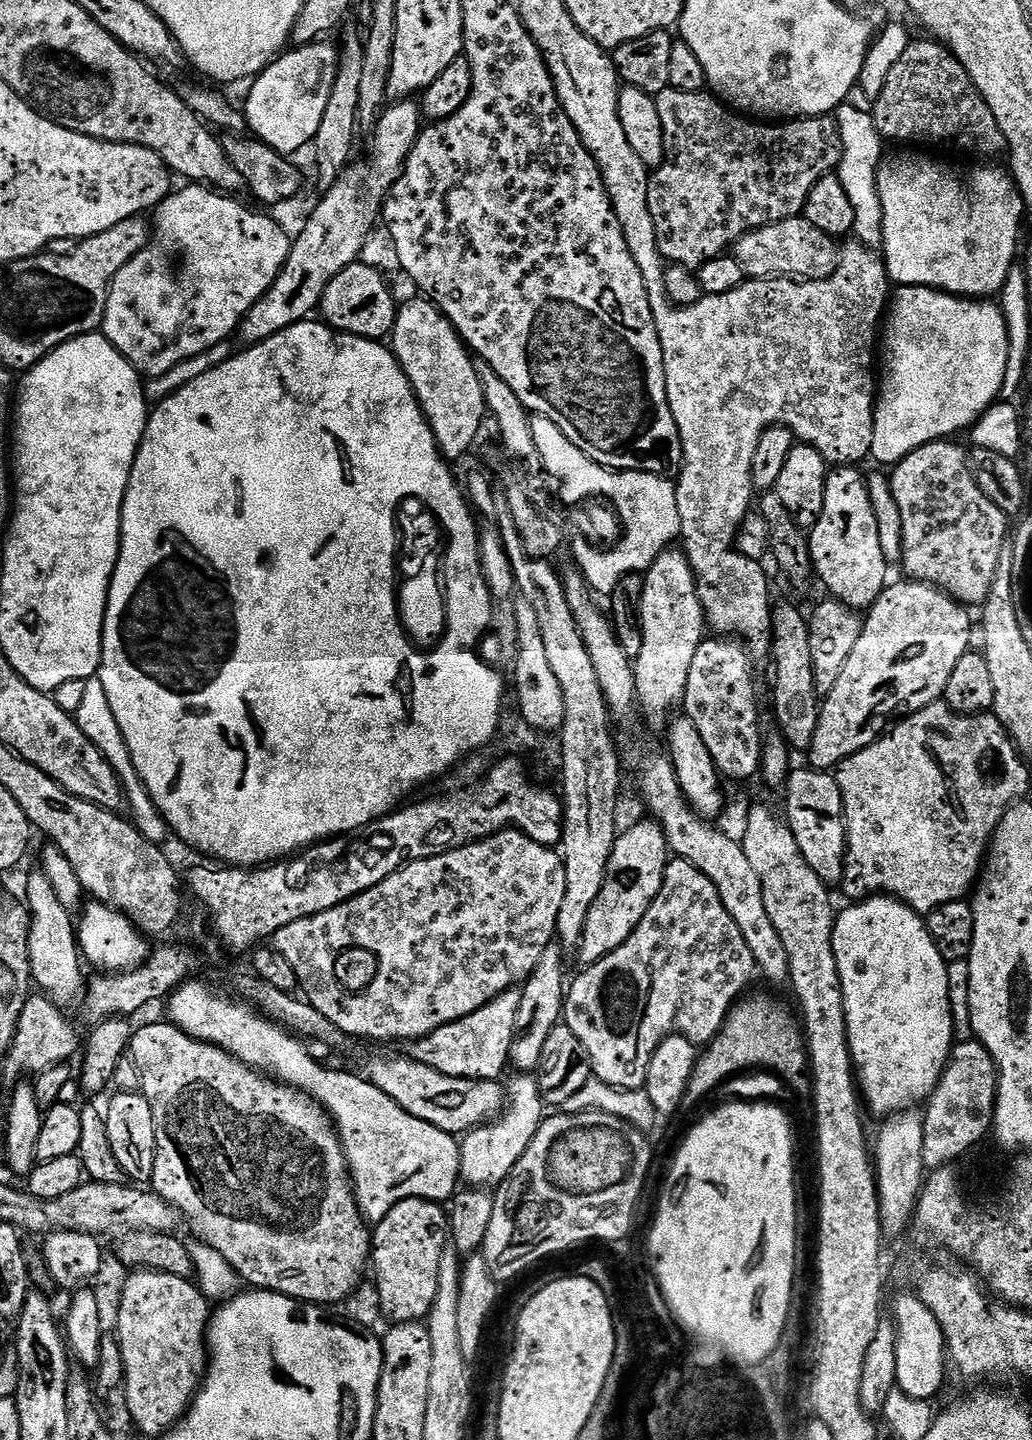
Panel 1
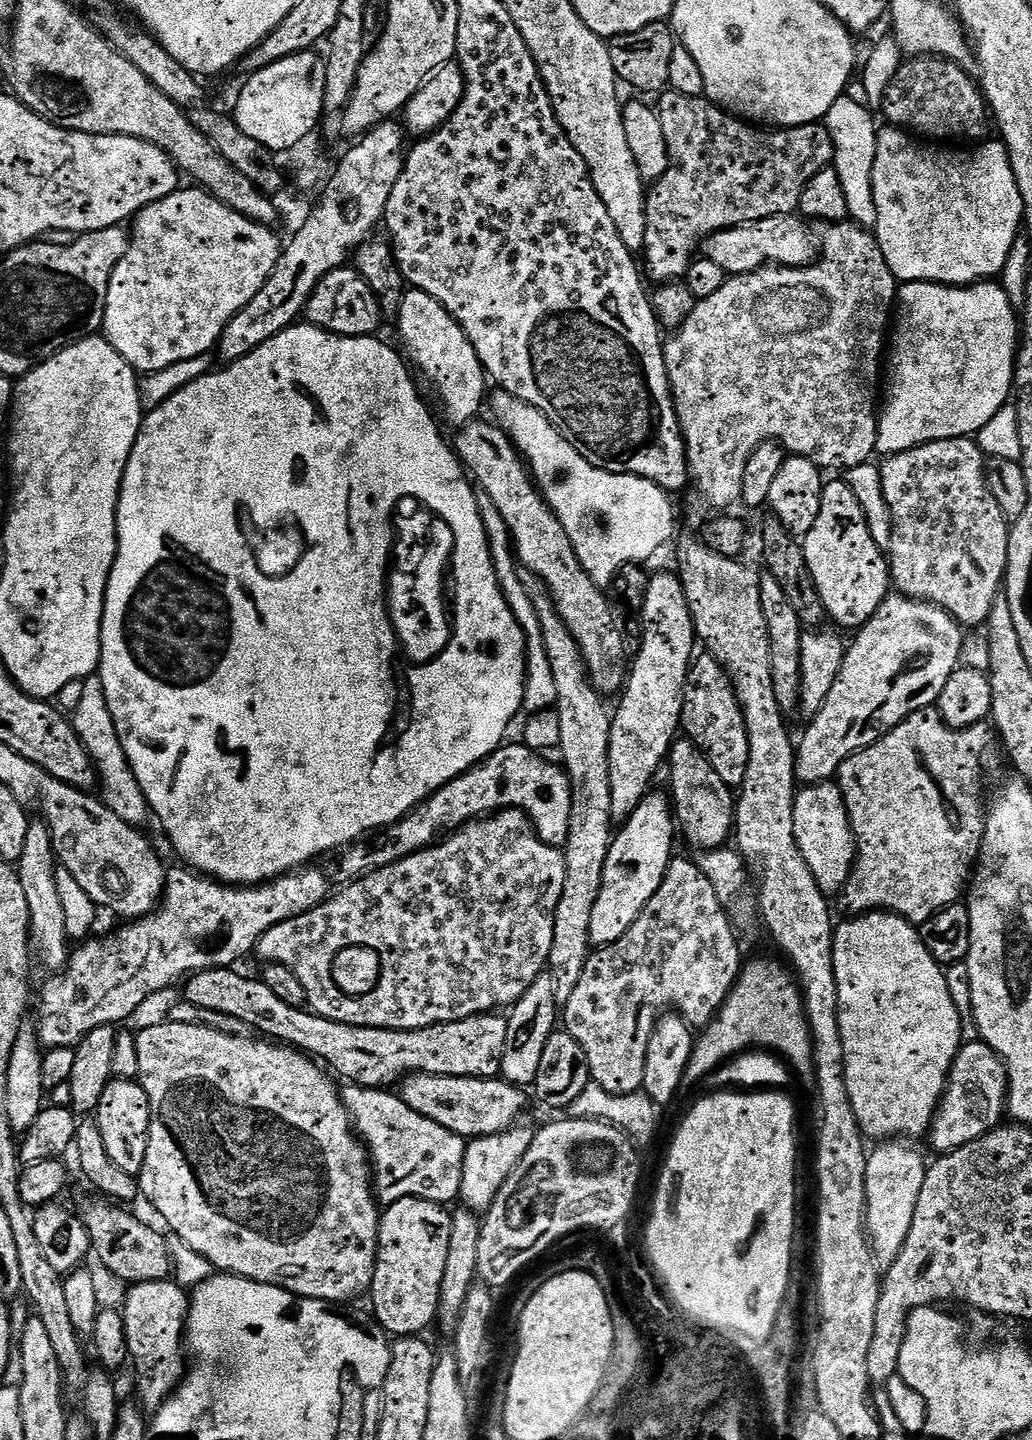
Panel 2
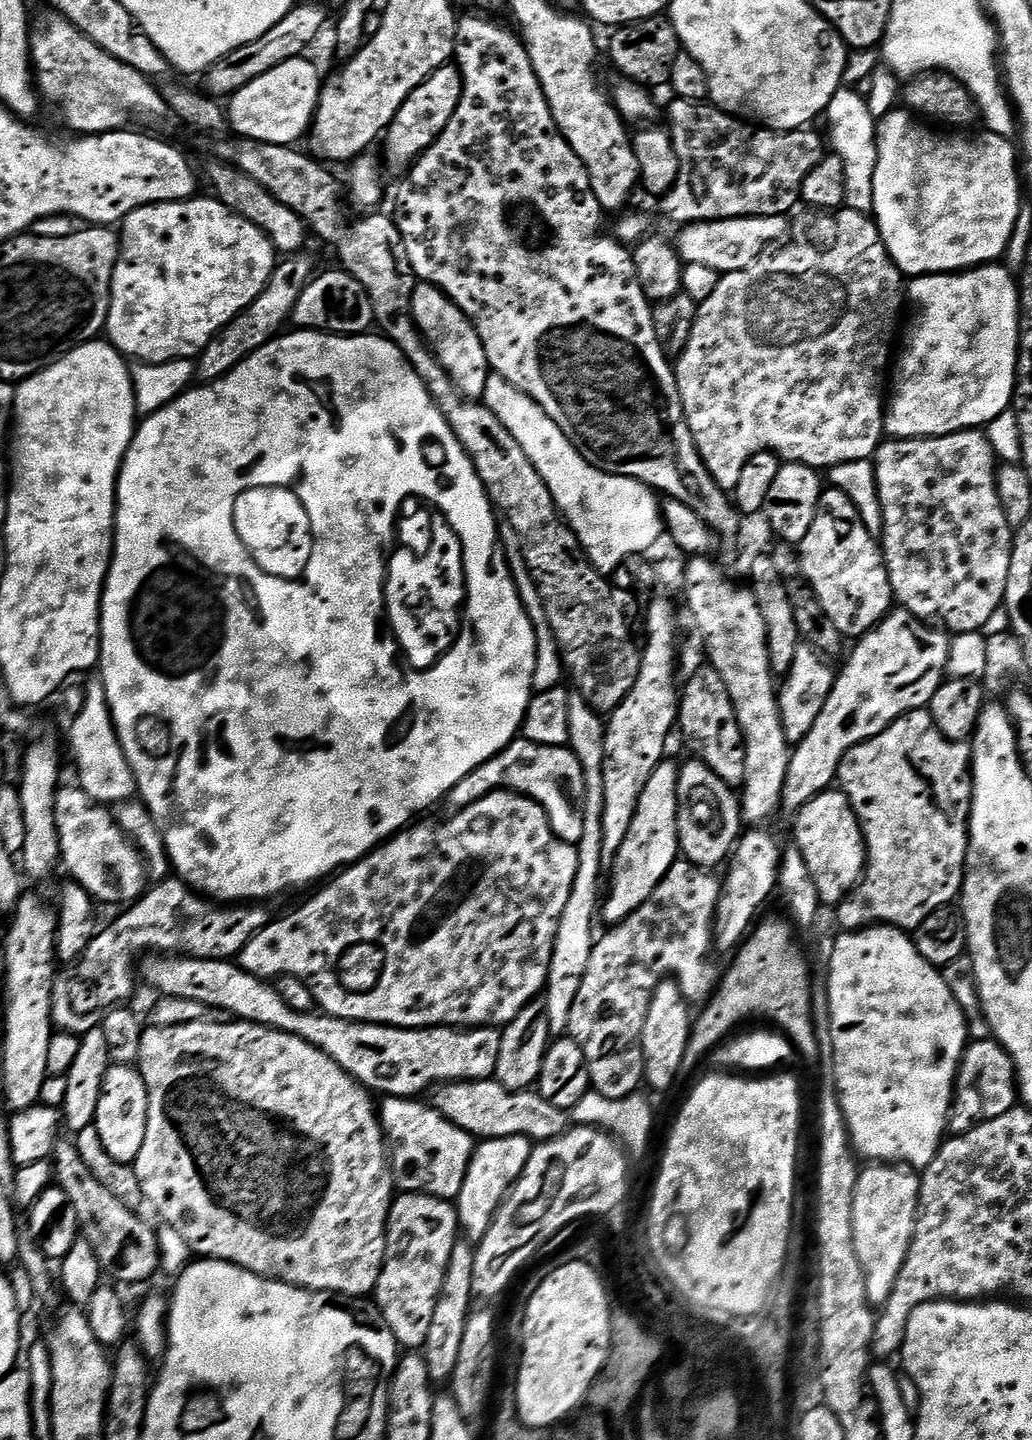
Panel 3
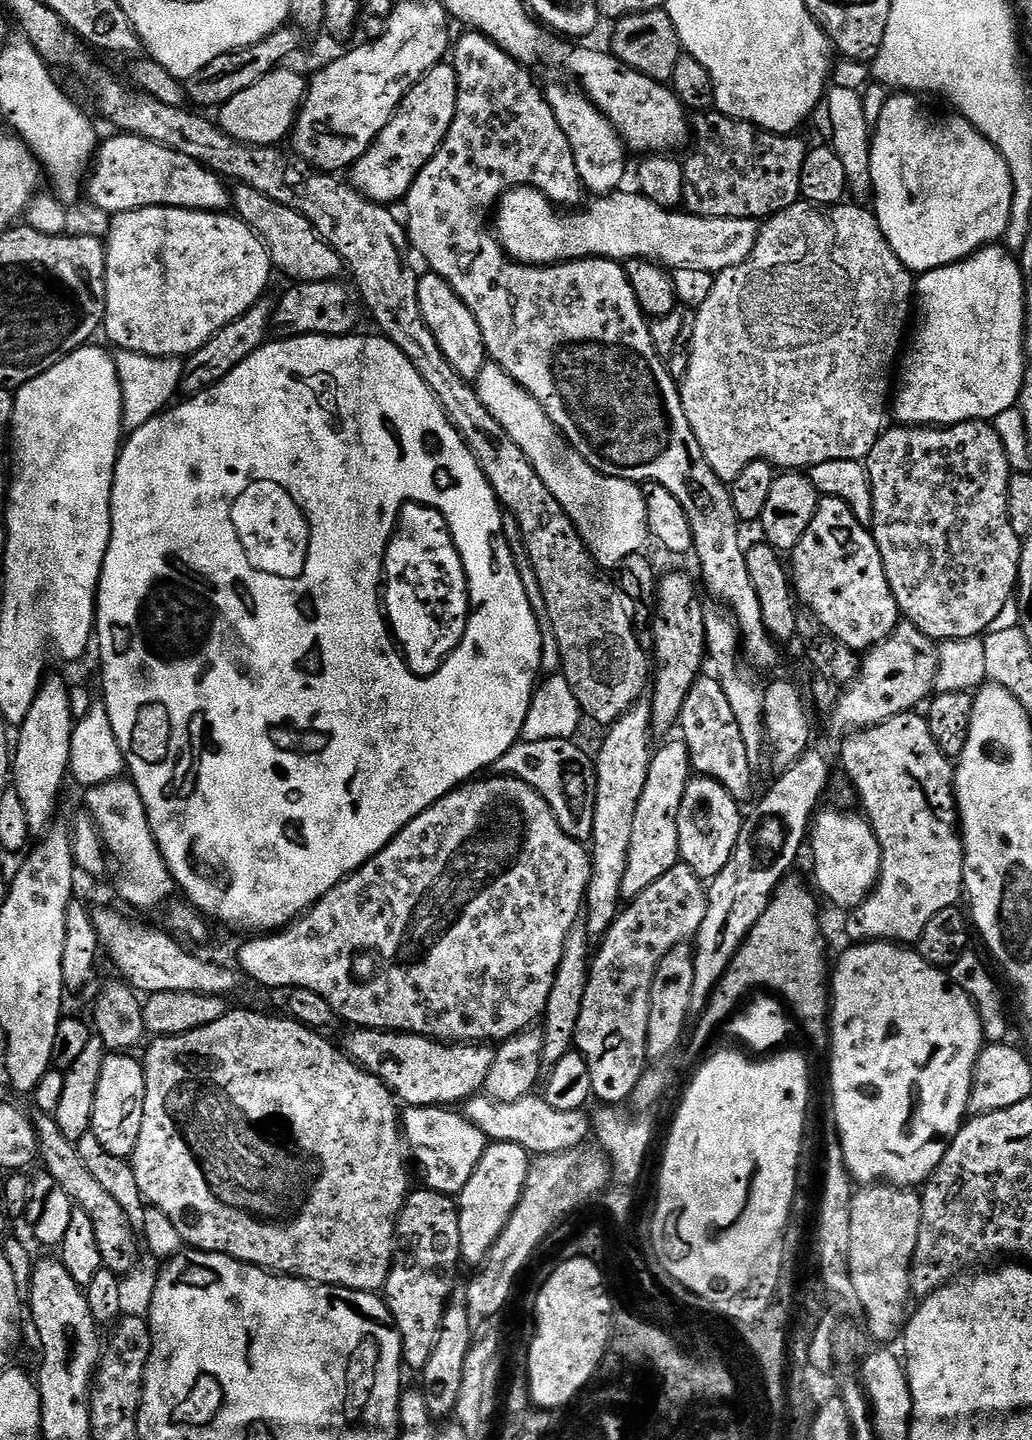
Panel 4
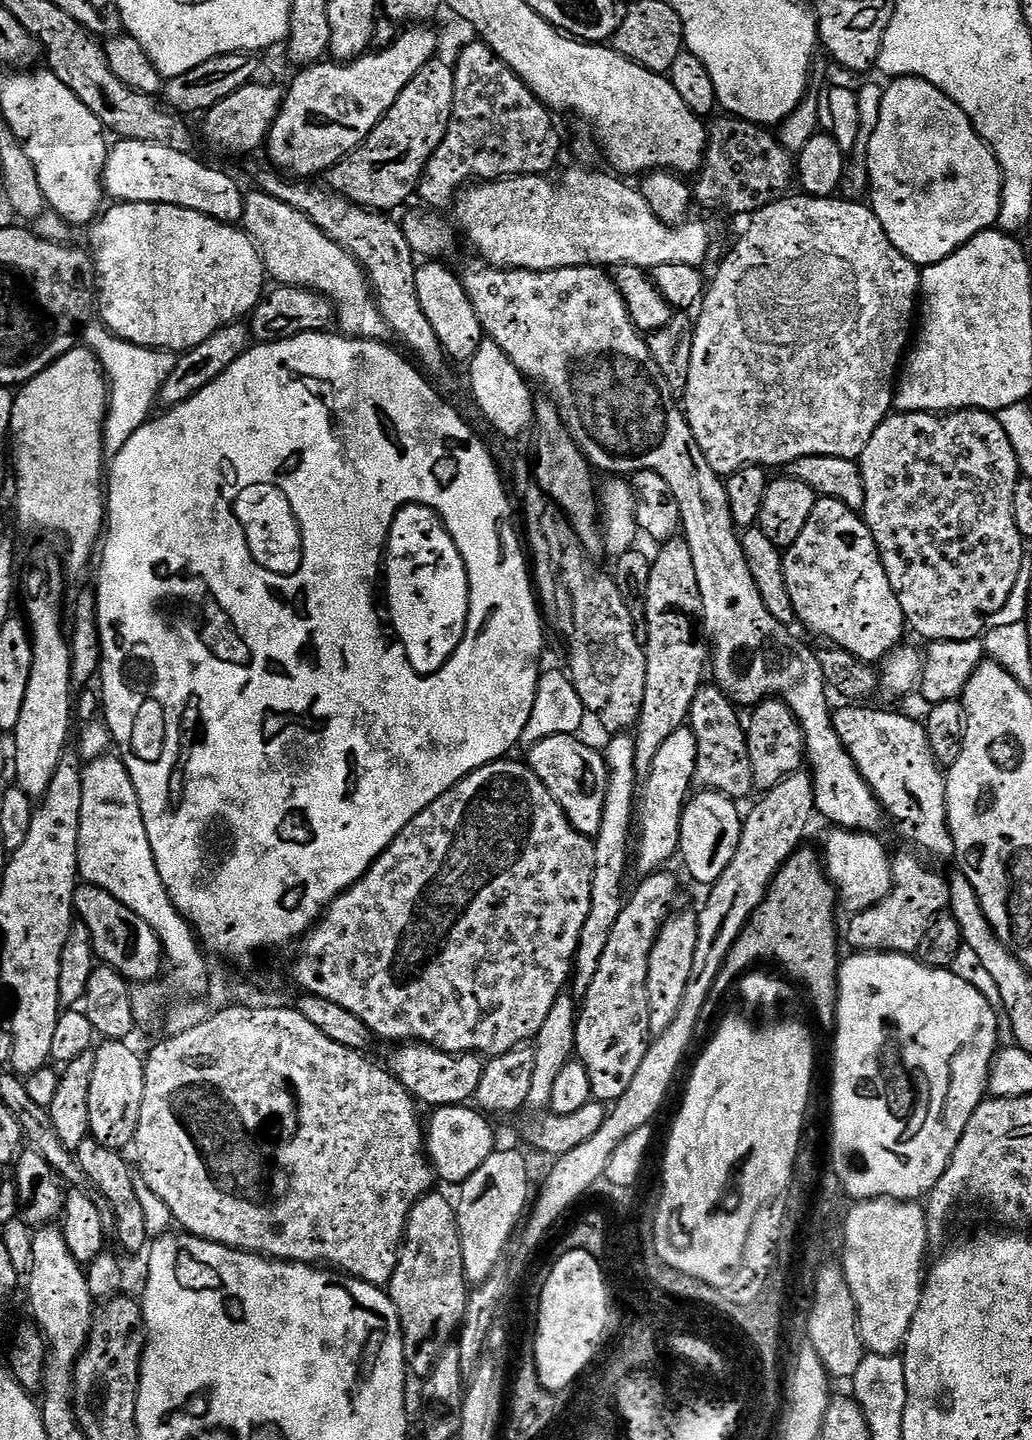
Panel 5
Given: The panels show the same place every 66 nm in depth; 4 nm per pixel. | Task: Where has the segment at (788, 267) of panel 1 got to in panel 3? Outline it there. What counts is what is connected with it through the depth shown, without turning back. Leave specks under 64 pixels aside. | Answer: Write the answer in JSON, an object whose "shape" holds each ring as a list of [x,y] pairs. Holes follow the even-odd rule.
{"shape":[[[788,216],[707,220],[697,224],[683,225],[679,232],[678,251],[684,264],[710,266],[710,270],[723,274],[746,270],[759,256],[763,256],[773,246],[779,245],[789,235],[790,220]]]}

